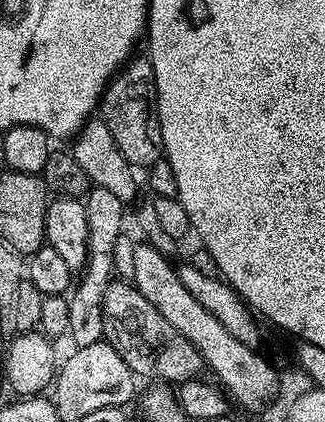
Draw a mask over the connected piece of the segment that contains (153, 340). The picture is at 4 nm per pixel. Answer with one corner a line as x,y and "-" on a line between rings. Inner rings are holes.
114,281
110,283
107,293
103,293
103,329
105,330
104,340
115,348
134,376
138,378
180,385
187,380
198,378
204,372
204,359
199,351
195,349
191,341
188,341
187,337
184,337
183,333
179,333
179,329
175,329
175,325
169,324
161,316
159,309
155,309
155,305
151,305
151,301
147,301
147,297
143,297
143,293
139,293
139,289
134,287
132,282

